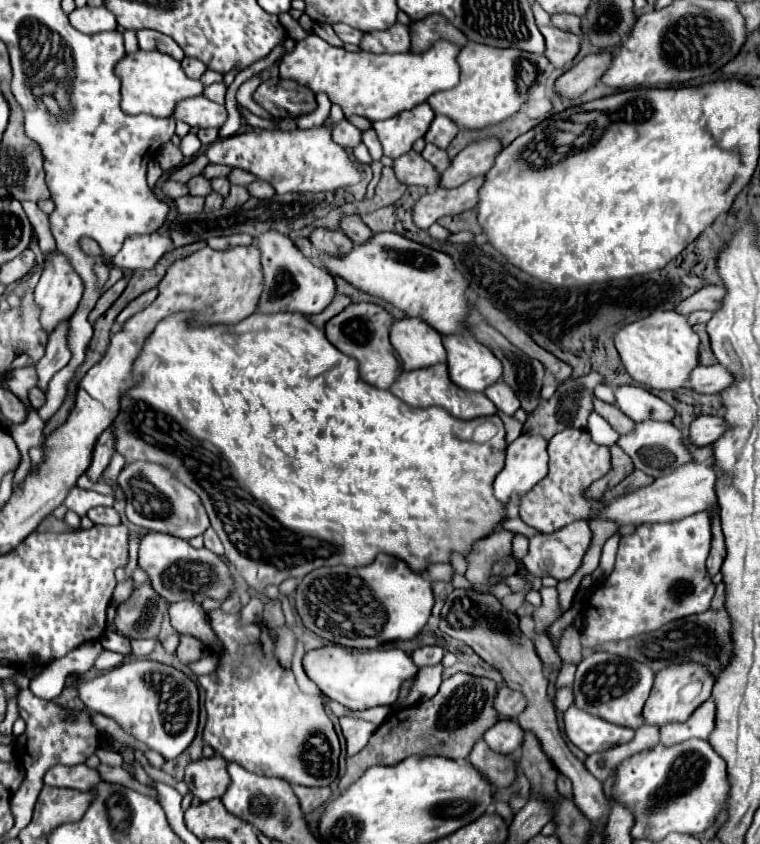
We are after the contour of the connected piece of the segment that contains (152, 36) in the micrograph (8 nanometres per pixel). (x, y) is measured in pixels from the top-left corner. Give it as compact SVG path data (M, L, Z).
M139 30L137 32L139 38L139 48L141 50L159 50L159 52L167 52L169 56L173 56L175 60L183 60L185 54L183 50L177 46L175 40L171 40L169 36L155 32L155 30Z

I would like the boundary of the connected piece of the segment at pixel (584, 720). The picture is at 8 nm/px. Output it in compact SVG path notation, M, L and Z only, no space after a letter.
M577 706L567 708L567 712L563 714L563 724L567 738L587 756L619 744L627 744L635 736L633 728L615 726L579 710Z

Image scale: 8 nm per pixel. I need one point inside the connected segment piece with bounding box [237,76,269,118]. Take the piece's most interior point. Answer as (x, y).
(245, 93)

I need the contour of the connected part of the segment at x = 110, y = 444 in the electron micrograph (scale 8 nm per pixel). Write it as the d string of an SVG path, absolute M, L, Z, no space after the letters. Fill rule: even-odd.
M113 428L105 430L101 434L101 438L97 440L95 444L95 450L93 450L93 460L91 460L91 466L87 470L87 476L97 482L101 478L101 474L105 472L105 468L109 466L111 462L111 456L115 454L115 432Z

